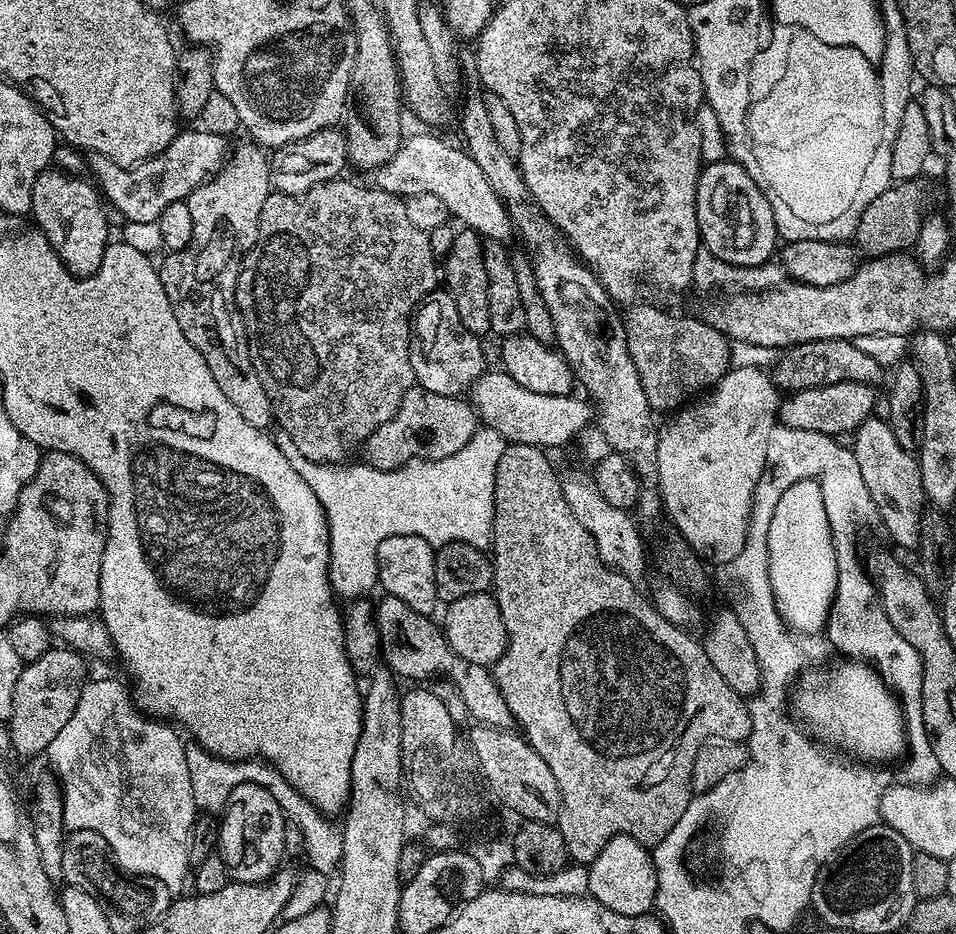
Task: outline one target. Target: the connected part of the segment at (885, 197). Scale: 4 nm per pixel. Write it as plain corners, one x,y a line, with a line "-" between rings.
919,179
893,182
863,210
861,218
858,219
854,244
863,255
865,252
865,257
879,258
900,254
915,245
926,215
924,188
920,183

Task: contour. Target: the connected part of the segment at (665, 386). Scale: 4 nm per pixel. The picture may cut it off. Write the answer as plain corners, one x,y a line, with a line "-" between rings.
639,304
627,309
628,316
626,312
623,322
628,331
628,349
634,358
634,366
638,366
638,378
642,378
642,390
646,390
646,398
652,409
657,413
667,408
679,409
689,398
715,387
730,369
730,342
724,333
703,319
700,321
691,320
688,316
671,316
650,304

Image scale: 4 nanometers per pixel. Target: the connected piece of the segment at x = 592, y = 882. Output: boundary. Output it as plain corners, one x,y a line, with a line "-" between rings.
615,836
602,846
598,858
587,865
588,892
593,900
602,902
614,914
646,916
657,903
656,872
653,853
629,836

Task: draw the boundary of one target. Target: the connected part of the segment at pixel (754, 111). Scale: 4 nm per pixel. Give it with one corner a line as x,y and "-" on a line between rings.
789,27
780,33
780,37
766,40
762,55
753,60
750,69
753,85
768,84
768,92
748,106
750,142
754,146
754,158
758,158
760,180
799,219
812,223
834,222
858,197
866,166
878,148
884,125
880,78
877,71
869,71
868,64
856,52
825,47
821,38
804,29

